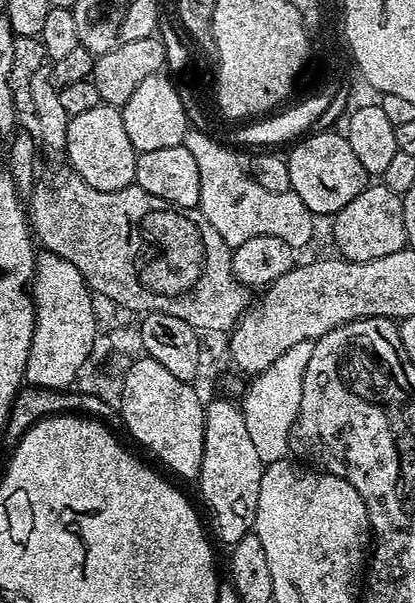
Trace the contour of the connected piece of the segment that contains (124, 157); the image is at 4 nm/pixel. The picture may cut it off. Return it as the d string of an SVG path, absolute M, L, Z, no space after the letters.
M102 105L87 109L87 113L72 116L67 125L64 154L69 155L68 166L71 170L83 177L91 189L114 191L134 186L139 152L131 145L131 137L127 137L127 129L123 129L123 117L116 107Z

